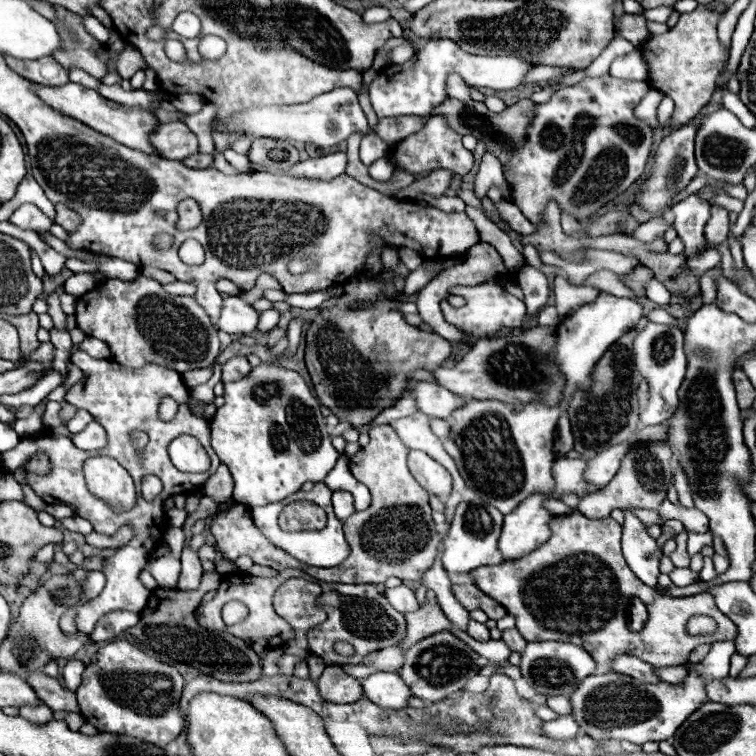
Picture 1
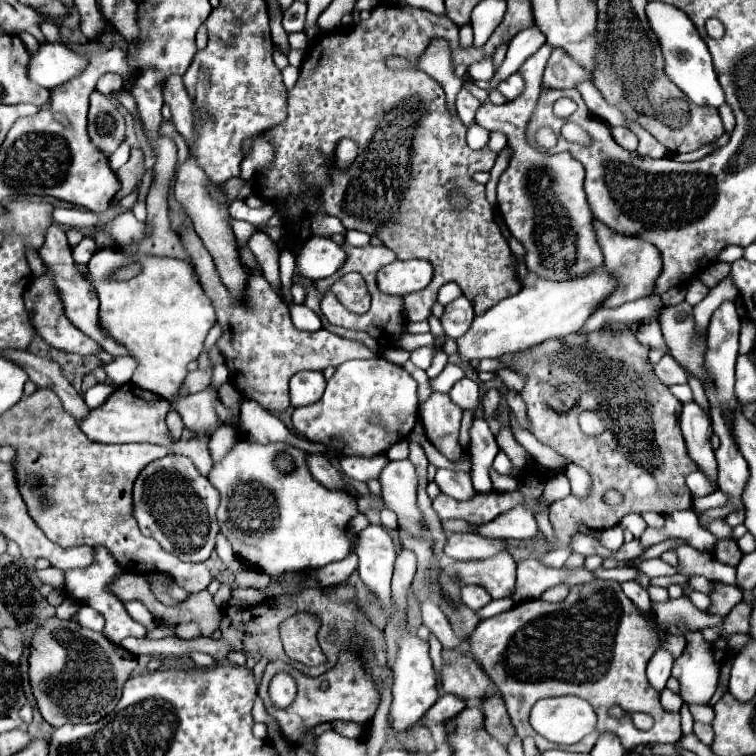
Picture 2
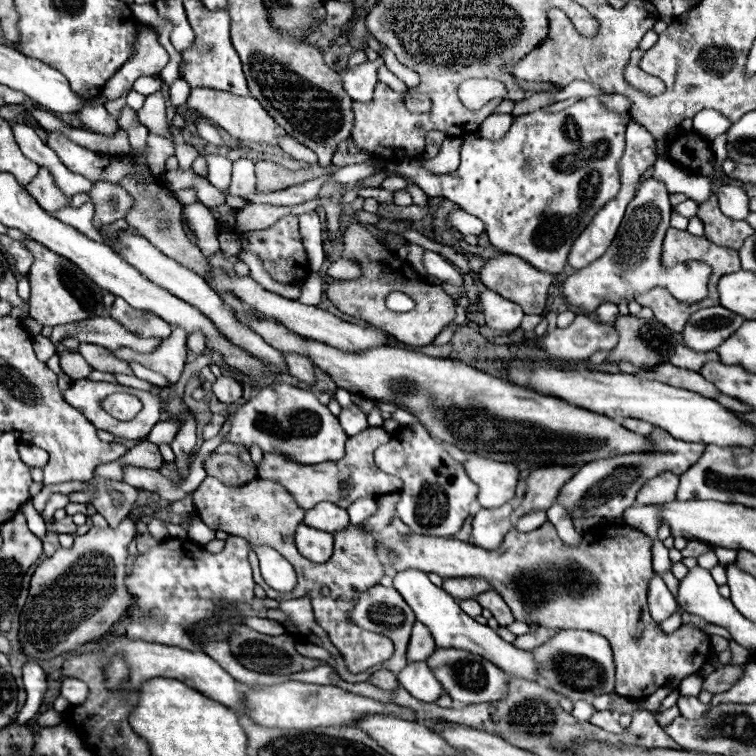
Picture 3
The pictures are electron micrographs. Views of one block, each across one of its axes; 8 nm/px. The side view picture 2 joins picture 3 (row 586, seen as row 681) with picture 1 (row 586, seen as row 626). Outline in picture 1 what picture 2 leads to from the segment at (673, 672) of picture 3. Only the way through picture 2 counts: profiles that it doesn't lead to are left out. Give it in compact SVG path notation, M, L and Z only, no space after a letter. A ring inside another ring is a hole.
M574 510L566 516L554 516L550 528L550 540L534 552L528 552L518 560L506 560L498 566L482 566L470 572L474 584L516 618L516 628L528 642L570 642L588 650L592 658L606 668L610 668L610 660L614 660L618 652L638 656L656 668L664 668L684 666L690 652L700 644L736 638L736 624L718 612L710 594L700 592L694 596L672 598L658 588L642 584L622 558L622 526L616 520L590 520ZM632 596L640 598L648 608L648 620L640 632L632 632L626 624L626 608ZM694 614L716 618L718 632L710 636L688 636L686 622Z

